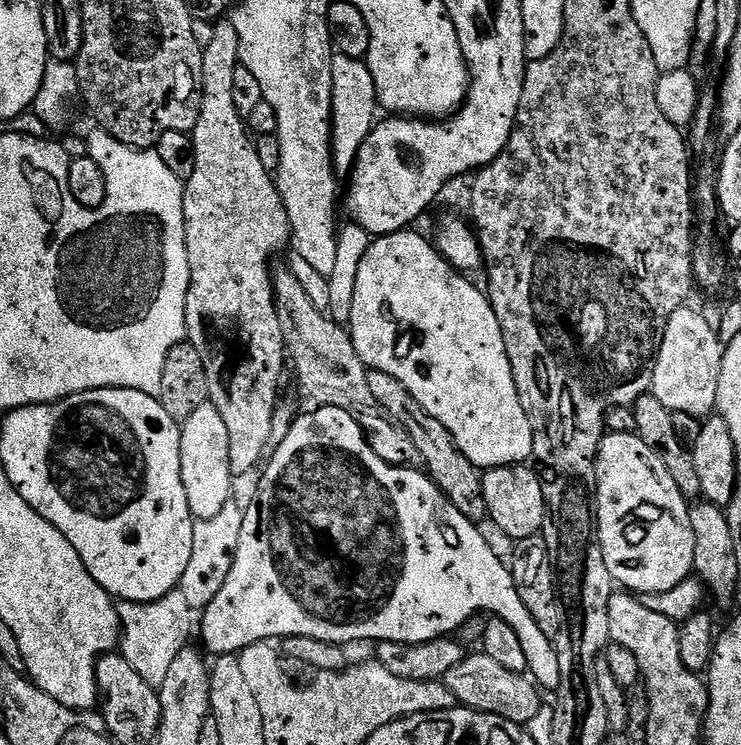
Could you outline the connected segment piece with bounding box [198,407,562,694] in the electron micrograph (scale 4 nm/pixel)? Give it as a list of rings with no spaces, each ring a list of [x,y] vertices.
[[[317,407],[316,412],[308,412],[305,416],[297,415],[293,422],[290,434],[286,437],[286,442],[282,446],[278,447],[278,452],[267,461],[266,467],[263,469],[264,477],[260,480],[260,489],[257,490],[256,496],[260,500],[256,500],[252,505],[244,508],[244,521],[242,522],[242,534],[238,540],[238,546],[236,550],[236,556],[233,558],[233,566],[230,570],[229,577],[226,578],[225,585],[222,586],[222,590],[218,593],[217,597],[211,602],[208,608],[205,608],[202,612],[204,621],[199,621],[198,624],[198,636],[204,639],[203,647],[207,649],[209,653],[213,652],[213,657],[219,658],[222,656],[231,656],[233,654],[240,653],[246,646],[254,646],[255,644],[262,644],[265,642],[276,642],[281,638],[287,638],[290,636],[304,636],[307,640],[321,640],[327,644],[338,644],[341,646],[349,646],[355,640],[372,640],[371,642],[379,642],[385,644],[386,642],[394,642],[395,644],[426,644],[431,640],[442,640],[451,637],[452,632],[456,632],[468,619],[471,618],[475,612],[489,612],[489,617],[504,620],[510,626],[510,630],[514,630],[514,634],[518,634],[518,638],[522,642],[522,651],[526,653],[526,662],[528,663],[528,672],[530,673],[531,679],[535,681],[537,685],[545,693],[552,694],[559,689],[560,679],[562,678],[562,670],[558,670],[558,654],[556,653],[556,645],[553,639],[549,636],[542,634],[542,630],[538,630],[538,624],[534,622],[534,618],[530,615],[530,610],[526,610],[526,606],[522,603],[522,598],[518,598],[518,590],[514,586],[514,578],[511,572],[506,571],[501,563],[498,562],[497,558],[494,558],[494,550],[490,543],[489,537],[484,536],[480,533],[481,529],[477,525],[471,524],[464,515],[460,513],[457,508],[449,502],[441,492],[440,488],[436,485],[436,481],[431,476],[425,474],[419,467],[416,466],[397,466],[395,464],[388,464],[382,458],[378,458],[378,454],[374,454],[371,444],[368,443],[368,437],[365,436],[363,430],[358,426],[358,422],[350,414],[346,414],[346,410],[338,410],[337,408],[322,408]]]

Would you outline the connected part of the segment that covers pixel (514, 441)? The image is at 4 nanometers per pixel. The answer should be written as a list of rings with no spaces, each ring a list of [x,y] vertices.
[[[401,230],[373,239],[369,243],[366,254],[362,258],[362,266],[358,266],[358,282],[354,286],[354,310],[350,310],[350,322],[347,327],[354,342],[354,350],[362,358],[362,362],[371,371],[388,374],[390,378],[398,378],[406,390],[422,406],[427,416],[432,416],[452,436],[453,442],[466,454],[466,458],[475,468],[487,470],[490,468],[509,468],[512,464],[524,464],[533,459],[532,427],[530,418],[526,418],[526,410],[522,410],[522,402],[518,398],[518,386],[514,386],[514,374],[510,370],[510,358],[506,354],[506,342],[502,338],[502,326],[498,326],[498,314],[494,314],[492,303],[483,291],[480,292],[471,284],[467,275],[457,272],[448,261],[437,251],[435,243],[416,232]]]

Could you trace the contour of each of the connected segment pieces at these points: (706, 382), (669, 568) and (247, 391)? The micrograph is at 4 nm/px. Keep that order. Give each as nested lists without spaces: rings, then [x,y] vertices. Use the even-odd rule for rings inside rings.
[[[692,306],[679,308],[666,326],[662,346],[654,366],[650,395],[658,398],[666,410],[681,412],[695,418],[713,415],[718,398],[718,374],[722,370],[725,345],[721,344],[717,329]]]
[[[608,432],[605,435],[604,440],[600,443],[598,458],[596,459],[596,495],[594,503],[596,506],[596,535],[598,543],[602,546],[602,558],[606,558],[606,570],[610,570],[613,581],[621,589],[627,590],[632,594],[672,591],[676,586],[693,575],[694,530],[690,526],[689,501],[684,499],[683,494],[680,493],[680,488],[674,486],[674,478],[670,478],[662,458],[658,454],[654,454],[654,450],[650,450],[650,446],[646,446],[646,442],[642,442],[640,436],[625,432]]]
[[[220,22],[215,25],[214,38],[211,45],[205,48],[202,58],[202,102],[198,122],[192,127],[190,137],[193,142],[194,174],[190,175],[184,185],[184,225],[186,226],[186,254],[190,262],[190,290],[186,300],[186,326],[188,327],[187,339],[196,347],[198,354],[202,354],[202,366],[206,366],[206,378],[208,379],[208,399],[222,414],[222,422],[226,422],[226,431],[230,434],[230,466],[233,477],[240,478],[247,472],[252,472],[256,467],[261,467],[264,460],[263,450],[269,441],[271,422],[280,399],[280,379],[284,376],[284,364],[286,368],[286,349],[284,347],[284,335],[282,326],[278,326],[278,310],[274,302],[274,290],[272,289],[272,274],[274,263],[272,259],[283,248],[289,247],[292,238],[292,227],[286,214],[286,206],[280,197],[280,189],[273,173],[268,172],[262,166],[258,158],[253,137],[250,135],[245,117],[238,114],[233,97],[234,70],[241,67],[240,47],[238,46],[238,30],[234,30],[231,22]]]

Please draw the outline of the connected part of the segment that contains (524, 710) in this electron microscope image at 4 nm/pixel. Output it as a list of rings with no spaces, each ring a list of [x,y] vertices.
[[[483,652],[467,655],[463,663],[448,671],[444,685],[454,694],[459,705],[521,726],[528,724],[542,705],[541,689],[527,675],[503,669]]]

